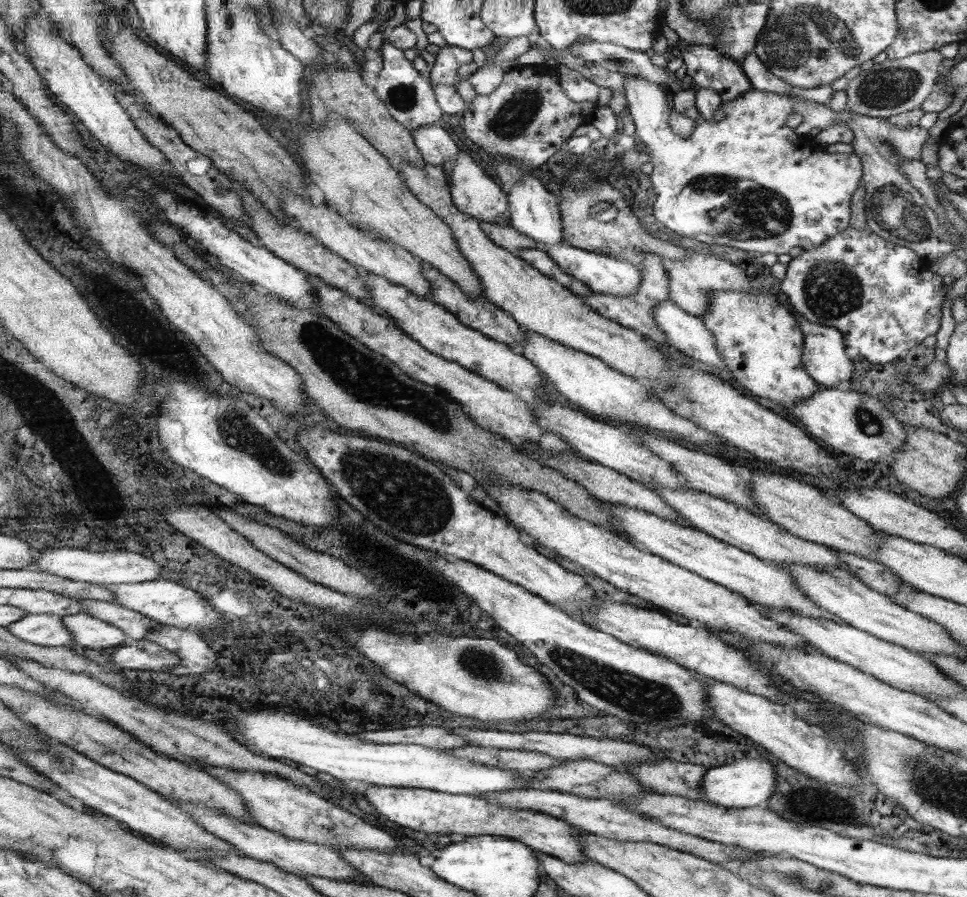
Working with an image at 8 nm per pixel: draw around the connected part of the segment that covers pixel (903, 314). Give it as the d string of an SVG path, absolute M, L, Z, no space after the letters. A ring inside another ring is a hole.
M849 226L846 230L839 232L836 236L829 238L818 248L805 250L798 256L793 258L787 265L786 276L781 280L781 290L786 294L789 300L790 309L797 315L800 314L804 319L814 321L816 324L830 325L837 328L844 335L845 345L858 348L864 360L872 362L872 364L886 364L892 360L904 360L910 348L922 345L922 340L926 336L936 334L940 328L940 317L942 314L942 304L945 298L945 288L942 282L942 276L934 273L928 268L930 262L918 256L911 248L890 242L877 234L874 234L870 228L854 228Z

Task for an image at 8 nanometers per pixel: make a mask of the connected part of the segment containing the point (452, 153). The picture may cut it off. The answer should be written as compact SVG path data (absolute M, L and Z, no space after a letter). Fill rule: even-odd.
M440 123L422 126L422 128L412 131L412 136L428 164L443 166L445 162L454 160L459 153L456 142L450 138L450 134L442 128Z

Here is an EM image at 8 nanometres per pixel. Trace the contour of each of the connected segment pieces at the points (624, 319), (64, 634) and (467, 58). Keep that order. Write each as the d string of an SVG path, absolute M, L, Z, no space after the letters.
M646 252L645 259L641 263L642 280L636 294L630 296L610 296L604 292L593 292L588 296L582 296L586 304L591 305L604 317L625 325L626 328L634 329L634 332L641 333L643 337L656 341L658 345L669 344L666 333L658 326L653 315L655 306L663 300L669 300L669 273L664 265L663 258L653 252Z
M28 615L7 627L12 635L40 646L74 645L74 634L66 629L65 618L57 615Z
M450 44L440 47L435 57L436 64L429 73L434 85L454 86L458 83L458 68L473 61L471 51Z

